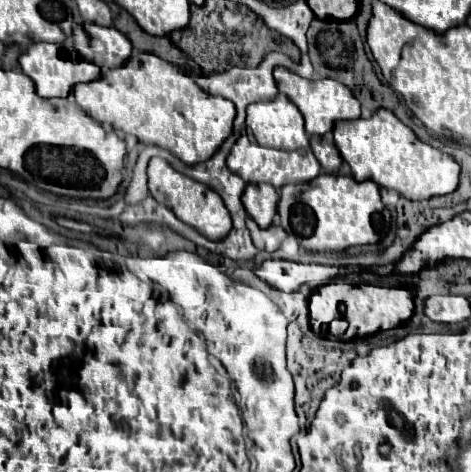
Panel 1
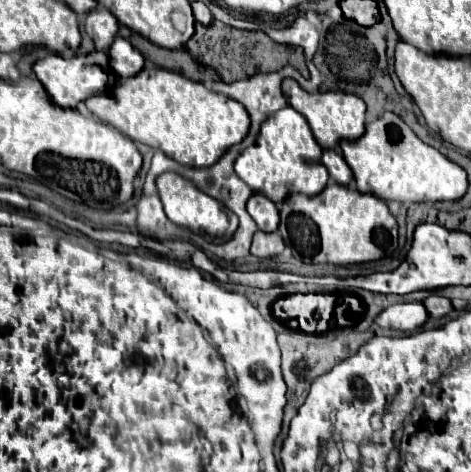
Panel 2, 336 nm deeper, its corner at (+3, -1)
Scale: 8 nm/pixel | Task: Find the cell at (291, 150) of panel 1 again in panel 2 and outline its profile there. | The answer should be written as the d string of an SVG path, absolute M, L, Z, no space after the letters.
M284 107L262 123L256 143L240 153L234 169L252 191L262 191L274 203L282 203L290 193L316 195L326 187L328 171L322 165L320 155L322 147L314 141L306 119L292 107Z

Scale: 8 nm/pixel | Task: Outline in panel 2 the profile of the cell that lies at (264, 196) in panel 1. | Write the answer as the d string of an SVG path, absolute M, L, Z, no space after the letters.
M260 191L252 193L252 197L248 199L248 213L256 221L260 231L276 231L278 221L280 221L278 207L274 201L270 201Z

